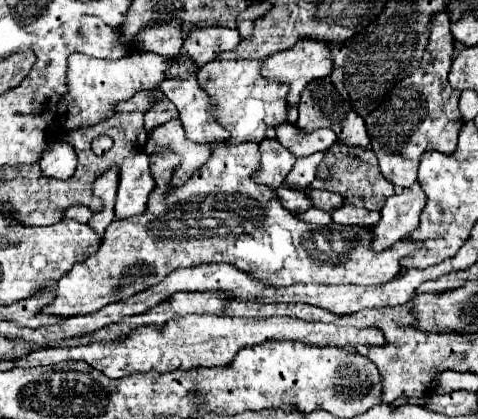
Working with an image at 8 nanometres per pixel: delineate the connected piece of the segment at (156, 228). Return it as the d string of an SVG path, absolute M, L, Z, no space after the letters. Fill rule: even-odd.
M187 74L183 78L169 78L159 84L159 90L177 106L179 120L185 130L185 136L199 144L211 146L211 158L203 164L195 174L177 188L171 188L171 174L179 168L179 156L169 152L167 148L155 156L149 156L151 176L155 180L155 190L149 198L147 210L141 216L133 216L127 220L113 220L105 232L105 240L99 246L97 254L73 266L69 274L59 280L57 298L43 312L55 316L75 316L75 314L91 314L107 304L127 300L129 296L143 292L155 284L159 284L167 274L177 268L191 268L207 262L225 262L233 264L247 274L255 274L269 286L289 286L295 282L315 282L315 284L363 284L363 286L379 286L395 276L399 276L401 258L413 254L417 250L415 242L401 240L391 250L383 250L383 254L375 254L371 250L371 228L363 226L311 226L299 218L295 218L289 210L283 208L279 196L273 188L261 186L253 180L253 174L259 170L259 146L257 144L227 144L231 134L213 118L211 114L211 98L197 84L195 74Z

